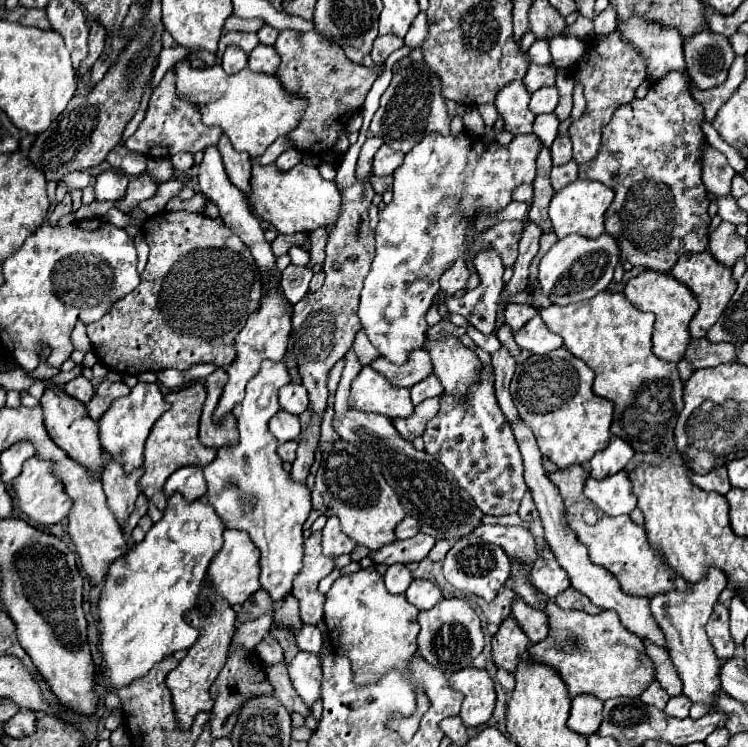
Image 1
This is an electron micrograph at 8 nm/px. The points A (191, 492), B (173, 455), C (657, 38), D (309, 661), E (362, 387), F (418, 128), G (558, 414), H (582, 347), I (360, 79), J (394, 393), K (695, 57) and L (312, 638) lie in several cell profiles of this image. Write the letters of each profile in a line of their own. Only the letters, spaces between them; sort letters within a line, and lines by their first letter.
A
B
C
D
E J
F
G
H
I
K
L

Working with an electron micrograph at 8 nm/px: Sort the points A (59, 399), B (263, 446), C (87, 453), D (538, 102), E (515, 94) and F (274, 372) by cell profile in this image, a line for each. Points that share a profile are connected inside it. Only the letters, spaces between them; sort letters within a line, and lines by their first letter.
A C
B F
D
E

